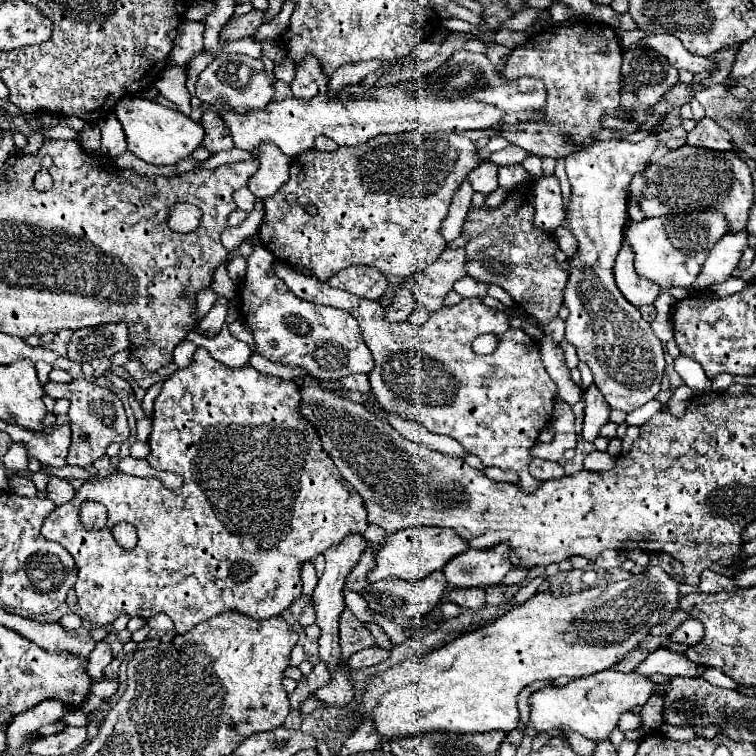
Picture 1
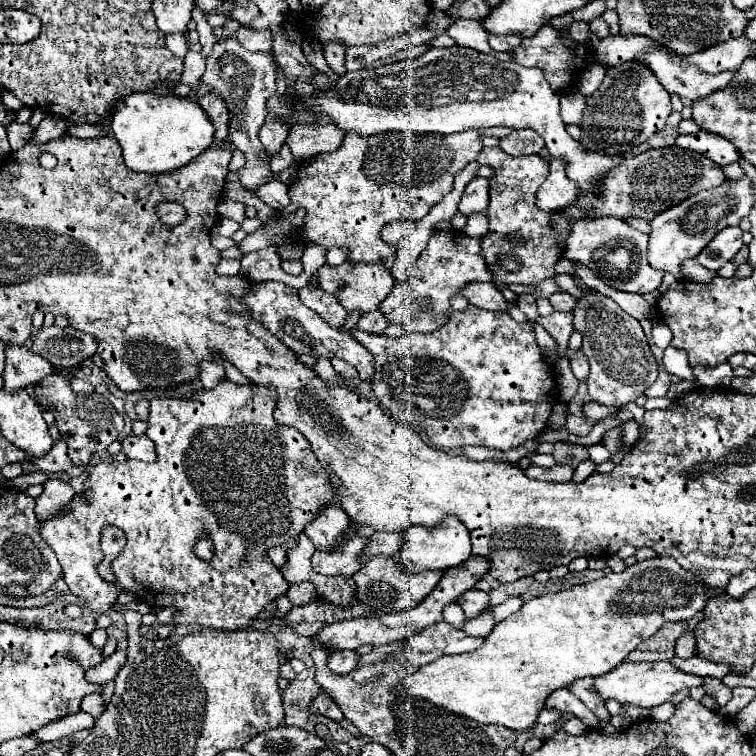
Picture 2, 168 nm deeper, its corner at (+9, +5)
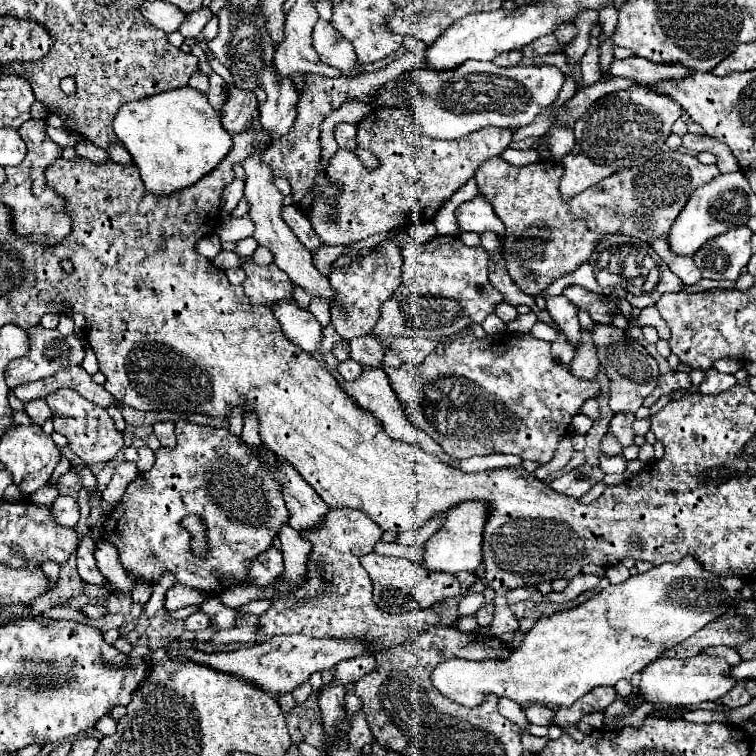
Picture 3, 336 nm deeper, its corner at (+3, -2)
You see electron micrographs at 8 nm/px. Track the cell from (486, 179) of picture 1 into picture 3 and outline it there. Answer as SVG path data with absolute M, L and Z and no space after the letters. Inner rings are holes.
M477 196L469 202L463 202L457 210L455 210L455 218L457 218L457 226L459 226L459 234L461 232L485 232L485 230L493 230L501 236L501 241L505 238L505 226L501 224L501 220L495 216L495 212L491 210L491 204L487 204L487 200L483 196Z

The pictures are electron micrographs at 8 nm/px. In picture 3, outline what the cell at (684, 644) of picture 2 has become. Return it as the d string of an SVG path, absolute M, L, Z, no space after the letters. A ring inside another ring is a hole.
M713 646L713 648L703 650L703 654L707 654L707 652L709 652L709 656L723 656L731 666L737 666L743 662L743 658L739 656L739 652L733 646Z

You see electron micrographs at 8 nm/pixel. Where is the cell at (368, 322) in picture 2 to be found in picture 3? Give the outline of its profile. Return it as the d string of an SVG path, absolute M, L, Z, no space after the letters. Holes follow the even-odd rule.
M359 336L351 340L349 346L351 346L351 352L349 352L351 360L359 362L361 366L369 366L369 368L381 366L385 350L373 336Z

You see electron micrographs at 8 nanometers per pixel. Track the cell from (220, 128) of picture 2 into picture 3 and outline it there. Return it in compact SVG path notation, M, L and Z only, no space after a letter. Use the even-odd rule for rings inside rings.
M231 88L229 98L223 106L223 114L221 114L223 128L229 134L243 132L243 130L247 130L247 124L255 116L259 116L259 102L255 100L255 92Z

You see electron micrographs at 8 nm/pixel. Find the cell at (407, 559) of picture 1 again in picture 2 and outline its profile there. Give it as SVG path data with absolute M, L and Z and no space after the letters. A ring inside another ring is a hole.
M445 517L445 521L439 527L413 525L403 535L405 535L405 541L397 557L399 557L401 569L407 573L421 573L427 569L449 569L449 567L461 565L471 555L469 531L457 517Z

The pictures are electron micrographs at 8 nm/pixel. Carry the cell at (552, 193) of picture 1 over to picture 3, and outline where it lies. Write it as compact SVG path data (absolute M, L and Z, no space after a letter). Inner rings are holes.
M645 86L607 94L591 104L591 108L575 122L575 148L561 160L565 174L561 180L563 198L571 198L605 176L631 166L637 158L655 154L671 134L671 126L683 114L681 106L663 94L649 92Z

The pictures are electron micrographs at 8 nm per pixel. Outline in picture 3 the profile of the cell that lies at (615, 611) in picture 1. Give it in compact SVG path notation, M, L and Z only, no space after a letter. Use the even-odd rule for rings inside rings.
M687 554L679 564L661 564L661 566L651 568L651 570L645 572L645 574L631 576L631 578L629 578L627 582L623 582L623 584L609 586L609 588L601 590L599 594L595 594L593 598L589 598L585 604L581 604L581 606L577 606L577 608L571 608L571 610L565 610L565 612L557 612L557 614L551 614L551 616L549 616L549 614L541 616L541 618L537 620L537 624L531 628L531 632L525 634L525 640L523 640L521 648L513 650L513 652L511 652L511 658L505 660L505 662L501 662L501 660L481 660L481 662L471 662L471 660L451 658L451 660L441 662L441 664L433 670L431 680L433 680L433 686L435 686L435 688L445 696L445 698L449 698L449 700L453 700L453 702L457 702L457 704L463 704L463 706L467 706L467 708L479 706L479 704L483 702L485 694L489 694L489 692L497 694L499 698L505 698L505 696L507 696L507 698L515 700L517 704L525 704L525 702L541 702L541 704L571 706L577 698L585 696L585 694L591 692L595 686L615 686L615 682L619 682L619 680L631 680L631 676L633 676L635 672L641 672L647 664L651 664L653 660L657 660L665 650L673 648L675 644L681 644L683 640L687 640L689 636L693 636L697 630L701 630L703 626L707 626L709 622L713 622L715 618L719 618L719 616L721 616L729 606L733 605L731 596L737 596L736 594L739 594L739 590L745 588L745 584L747 584L747 582L741 580L741 578L716 577L715 574L707 572L707 570L701 566L701 562L699 562L693 554Z

